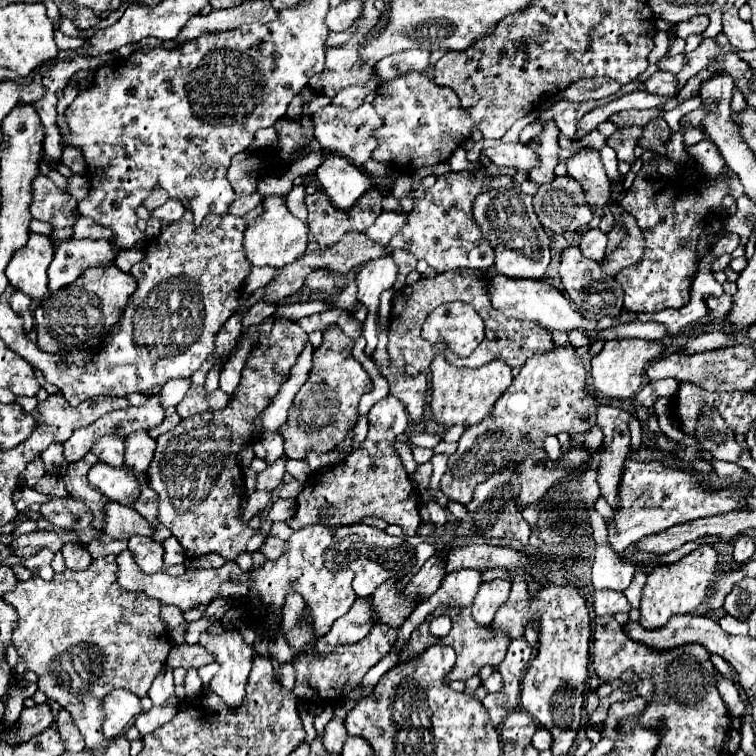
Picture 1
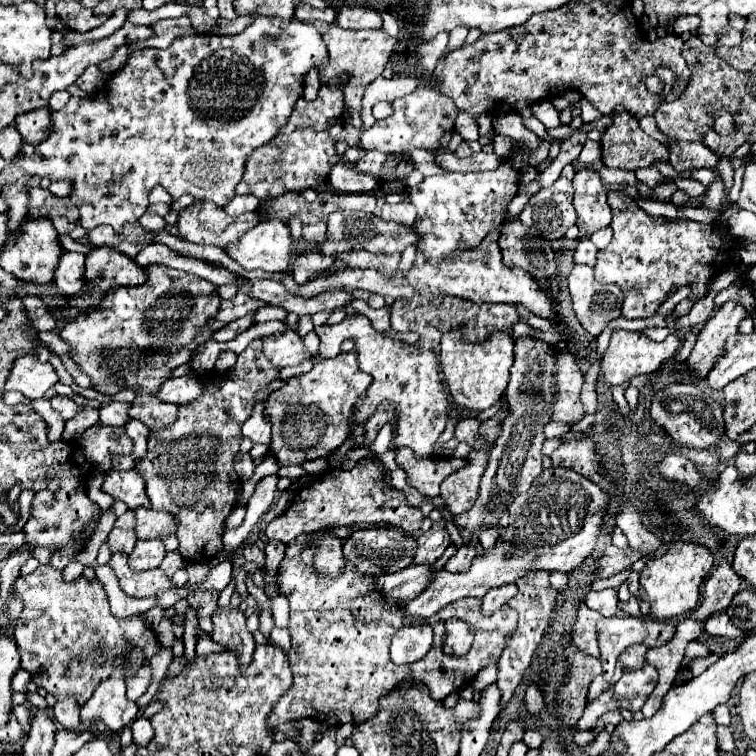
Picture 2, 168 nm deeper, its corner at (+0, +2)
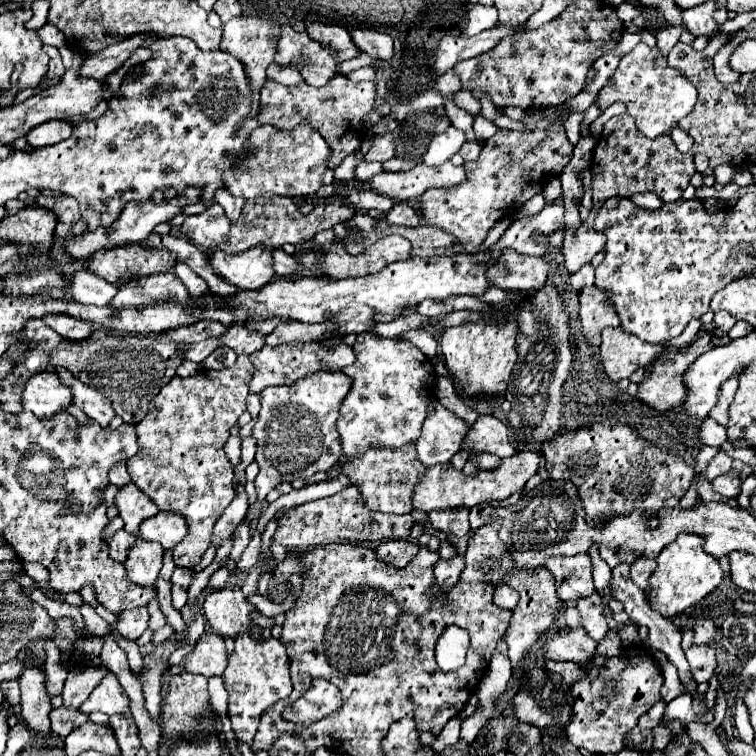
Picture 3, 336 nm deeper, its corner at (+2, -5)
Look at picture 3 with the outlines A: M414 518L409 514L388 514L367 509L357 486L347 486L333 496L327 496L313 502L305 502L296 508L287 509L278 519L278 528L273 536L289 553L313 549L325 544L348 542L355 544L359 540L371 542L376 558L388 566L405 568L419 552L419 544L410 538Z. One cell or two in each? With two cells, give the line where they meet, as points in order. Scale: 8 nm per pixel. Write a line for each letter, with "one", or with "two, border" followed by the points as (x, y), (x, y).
A: two, border (409, 538), (380, 540), (373, 544)

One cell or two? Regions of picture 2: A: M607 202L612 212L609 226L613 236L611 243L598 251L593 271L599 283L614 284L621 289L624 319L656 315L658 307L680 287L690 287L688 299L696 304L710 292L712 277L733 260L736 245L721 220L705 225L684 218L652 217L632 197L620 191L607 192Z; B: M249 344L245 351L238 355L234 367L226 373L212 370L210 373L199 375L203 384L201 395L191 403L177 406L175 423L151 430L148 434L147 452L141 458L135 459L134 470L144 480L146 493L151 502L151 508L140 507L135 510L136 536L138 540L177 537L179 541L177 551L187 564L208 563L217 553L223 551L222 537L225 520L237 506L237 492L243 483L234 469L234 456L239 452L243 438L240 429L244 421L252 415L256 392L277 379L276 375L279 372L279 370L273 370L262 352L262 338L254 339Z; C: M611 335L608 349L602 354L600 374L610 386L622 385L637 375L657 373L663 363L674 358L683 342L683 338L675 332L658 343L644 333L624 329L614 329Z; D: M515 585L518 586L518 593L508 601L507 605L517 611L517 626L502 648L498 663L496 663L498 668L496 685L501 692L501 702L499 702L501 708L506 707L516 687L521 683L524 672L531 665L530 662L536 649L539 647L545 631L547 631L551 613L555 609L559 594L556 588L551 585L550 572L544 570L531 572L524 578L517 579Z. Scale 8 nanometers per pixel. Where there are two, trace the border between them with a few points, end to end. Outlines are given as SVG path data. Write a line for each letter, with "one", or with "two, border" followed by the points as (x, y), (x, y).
A: one
B: two, border (151, 508), (166, 510), (175, 517), (178, 524), (175, 535)
C: one
D: one

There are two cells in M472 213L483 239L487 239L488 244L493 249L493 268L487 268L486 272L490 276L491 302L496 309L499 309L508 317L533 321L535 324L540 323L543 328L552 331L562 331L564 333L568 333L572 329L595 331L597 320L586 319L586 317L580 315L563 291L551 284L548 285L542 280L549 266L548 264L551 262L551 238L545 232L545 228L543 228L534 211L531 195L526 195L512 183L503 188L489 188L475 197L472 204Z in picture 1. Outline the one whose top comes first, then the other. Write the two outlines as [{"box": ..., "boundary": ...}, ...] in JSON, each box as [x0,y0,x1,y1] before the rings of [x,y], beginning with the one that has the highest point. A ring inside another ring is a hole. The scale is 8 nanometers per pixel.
[{"box":[472,183,551,279],"boundary":[[[512,183],[503,188],[489,188],[475,197],[472,213],[483,239],[487,239],[488,244],[492,246],[494,253],[493,268],[496,273],[516,279],[542,279],[547,271],[548,264],[551,262],[551,238],[545,232],[545,228],[543,228],[534,211],[531,195],[526,195]]]},{"box":[486,268,597,333],"boundary":[[[487,268],[486,272],[490,276],[489,286],[492,305],[504,315],[518,320],[533,321],[535,324],[540,323],[543,328],[552,331],[562,331],[564,333],[568,333],[572,329],[595,331],[597,320],[586,319],[586,317],[580,315],[563,291],[551,284],[548,285],[542,279],[528,280],[505,277],[505,275],[496,273],[494,268]]]}]

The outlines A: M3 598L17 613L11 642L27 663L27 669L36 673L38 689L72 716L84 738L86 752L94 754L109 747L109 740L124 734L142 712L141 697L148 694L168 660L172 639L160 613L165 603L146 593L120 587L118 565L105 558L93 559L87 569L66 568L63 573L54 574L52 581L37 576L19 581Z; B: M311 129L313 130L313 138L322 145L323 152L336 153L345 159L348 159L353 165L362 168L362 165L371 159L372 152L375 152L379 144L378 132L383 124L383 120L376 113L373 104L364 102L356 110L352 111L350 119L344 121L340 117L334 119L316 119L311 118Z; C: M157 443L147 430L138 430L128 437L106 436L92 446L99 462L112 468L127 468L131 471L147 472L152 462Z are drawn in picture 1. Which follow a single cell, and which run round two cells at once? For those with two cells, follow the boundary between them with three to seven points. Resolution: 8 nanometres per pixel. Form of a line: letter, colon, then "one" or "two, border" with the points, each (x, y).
A: two, border (140, 698), (128, 688), (118, 687), (103, 699), (104, 717), (101, 732), (108, 740)
B: one
C: two, border (124, 438), (124, 453), (125, 467)

